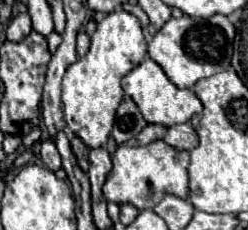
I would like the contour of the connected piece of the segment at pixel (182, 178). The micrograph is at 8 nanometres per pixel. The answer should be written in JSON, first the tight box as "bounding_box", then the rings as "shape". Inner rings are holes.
{"bounding_box":[103,141,189,211],"shape":[[[153,141],[145,147],[119,145],[117,151],[113,153],[113,169],[103,185],[103,195],[107,201],[113,201],[117,205],[129,203],[135,205],[139,211],[153,209],[167,193],[187,197],[189,191],[187,167],[189,153],[169,147],[165,141]]]}

